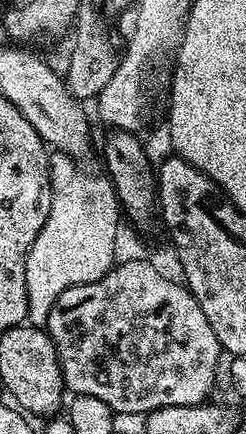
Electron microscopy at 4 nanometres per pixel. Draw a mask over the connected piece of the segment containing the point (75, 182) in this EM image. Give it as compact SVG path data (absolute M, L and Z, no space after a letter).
M61 152L52 154L49 158L49 176L51 177L51 211L39 236L32 243L25 258L25 276L27 277L28 313L27 321L30 326L46 328L47 317L51 305L67 289L77 284L87 284L98 280L114 266L113 240L115 231L121 222L120 203L117 200L113 185L108 178L101 177L97 187L92 187L88 177L75 170L76 163L72 156Z

